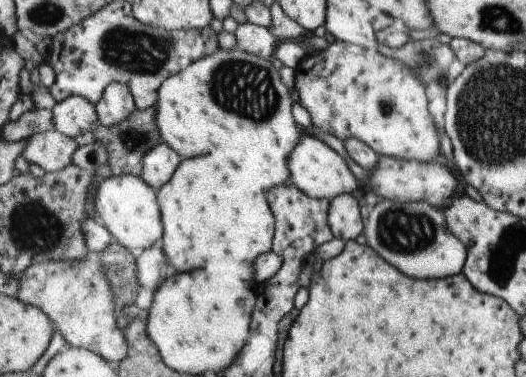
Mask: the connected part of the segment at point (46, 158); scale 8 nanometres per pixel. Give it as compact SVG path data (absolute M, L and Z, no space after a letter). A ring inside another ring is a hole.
M51 129L33 134L24 151L18 155L47 172L56 173L72 165L74 152L78 148L74 138Z

